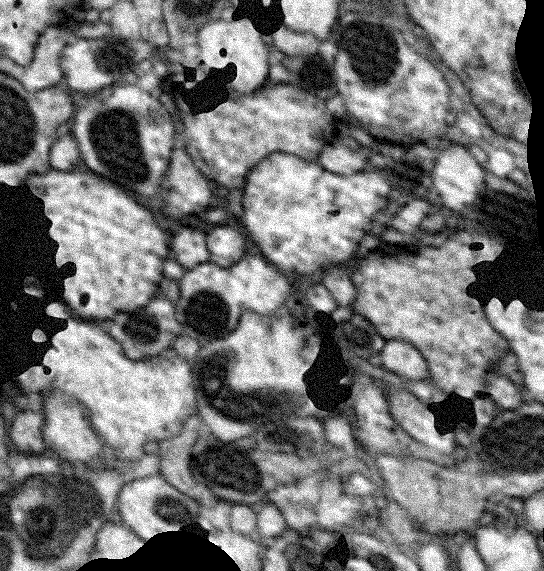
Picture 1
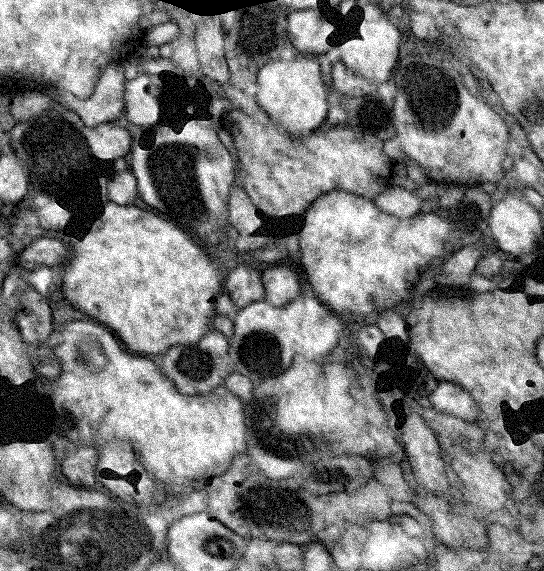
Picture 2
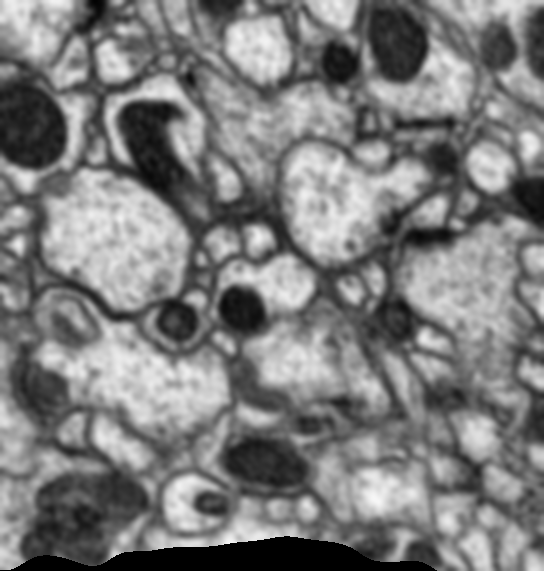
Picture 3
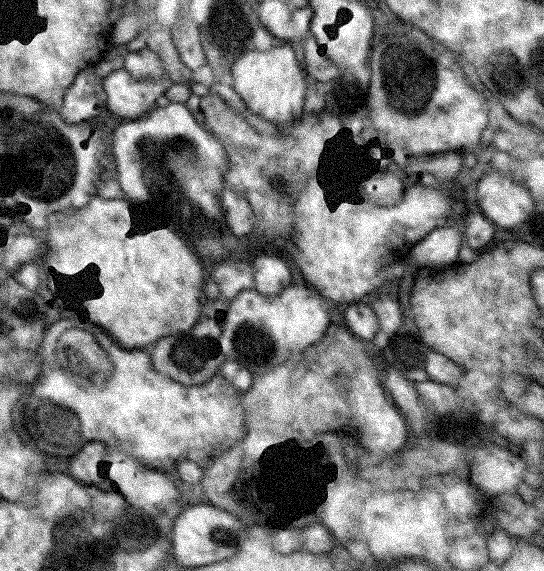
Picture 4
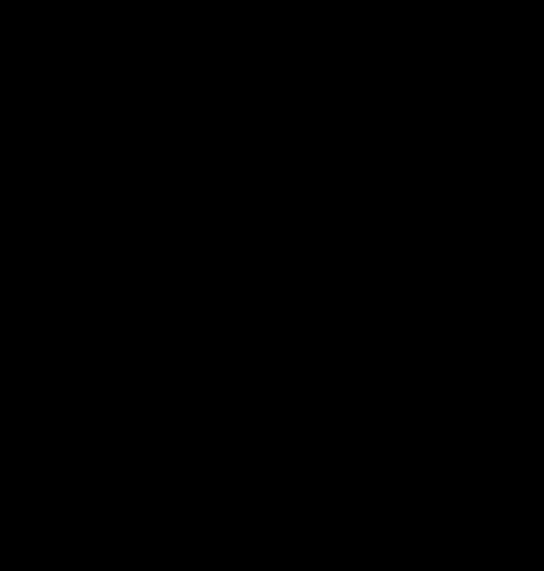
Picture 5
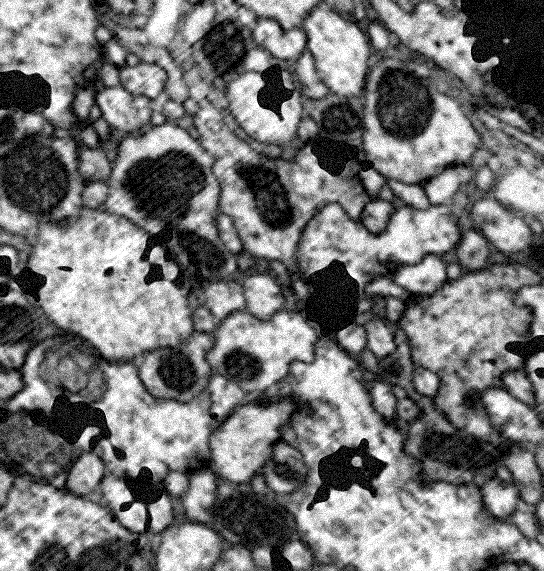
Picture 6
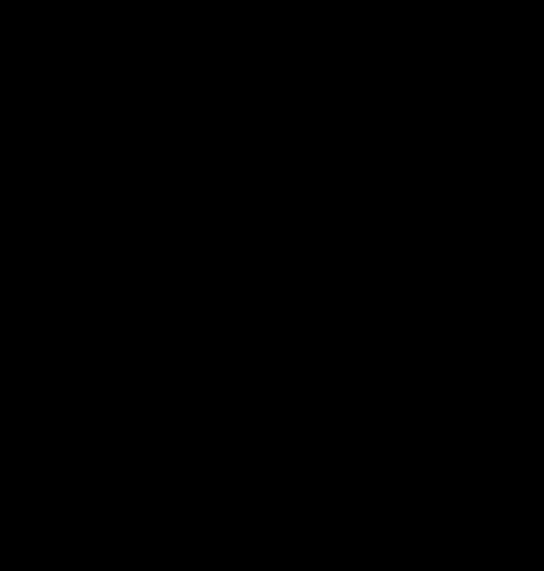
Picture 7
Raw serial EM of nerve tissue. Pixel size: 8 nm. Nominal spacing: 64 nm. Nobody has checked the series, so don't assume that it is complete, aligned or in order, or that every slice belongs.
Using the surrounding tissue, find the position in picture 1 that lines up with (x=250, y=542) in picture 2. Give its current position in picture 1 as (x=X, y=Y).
(x=201, y=505)

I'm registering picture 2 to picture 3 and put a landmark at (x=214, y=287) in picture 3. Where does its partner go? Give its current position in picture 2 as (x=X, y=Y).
(x=233, y=332)

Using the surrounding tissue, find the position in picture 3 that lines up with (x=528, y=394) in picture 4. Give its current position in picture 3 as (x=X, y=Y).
(x=516, y=363)

